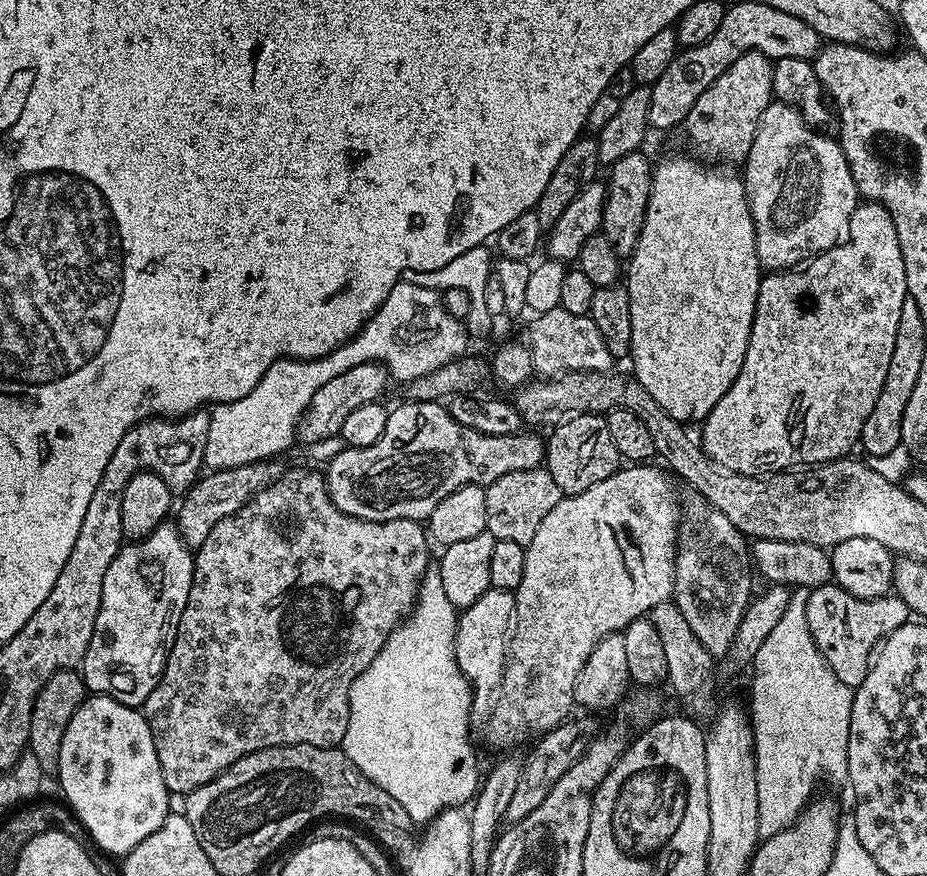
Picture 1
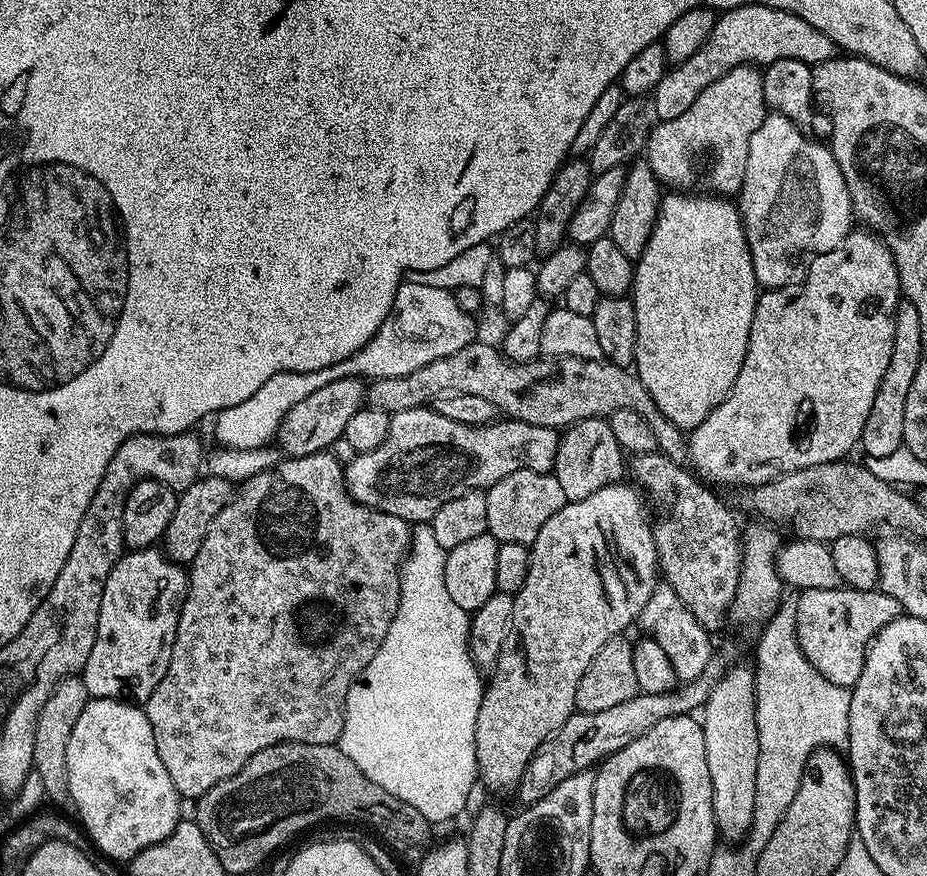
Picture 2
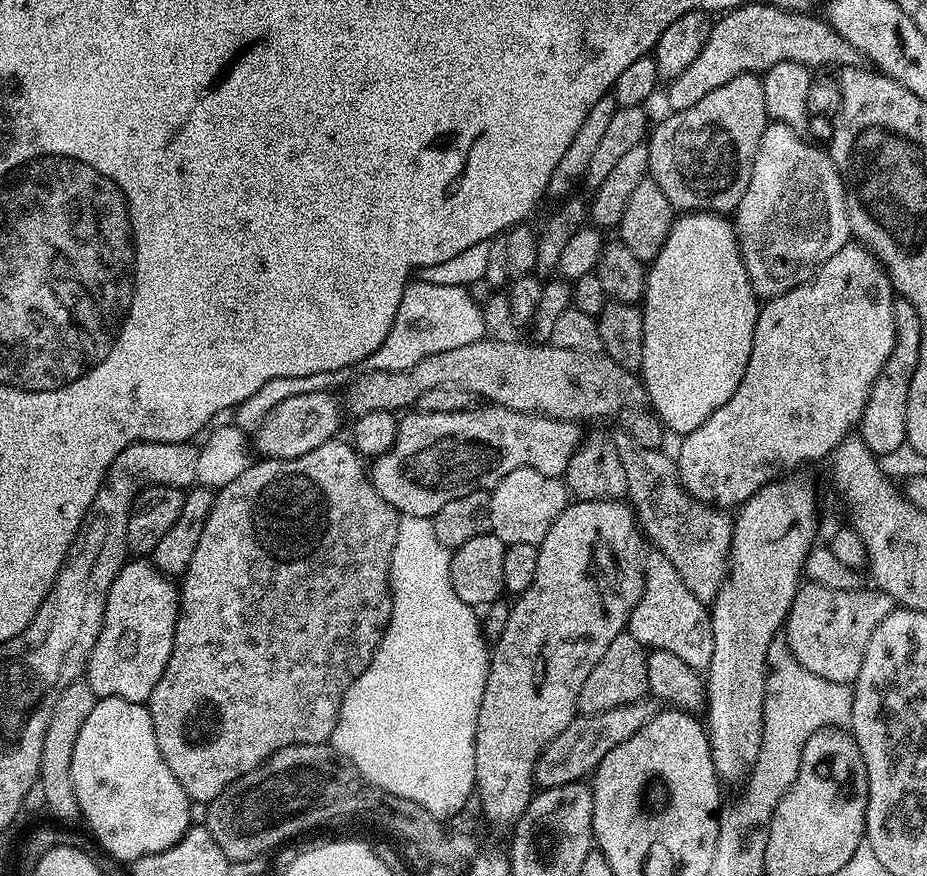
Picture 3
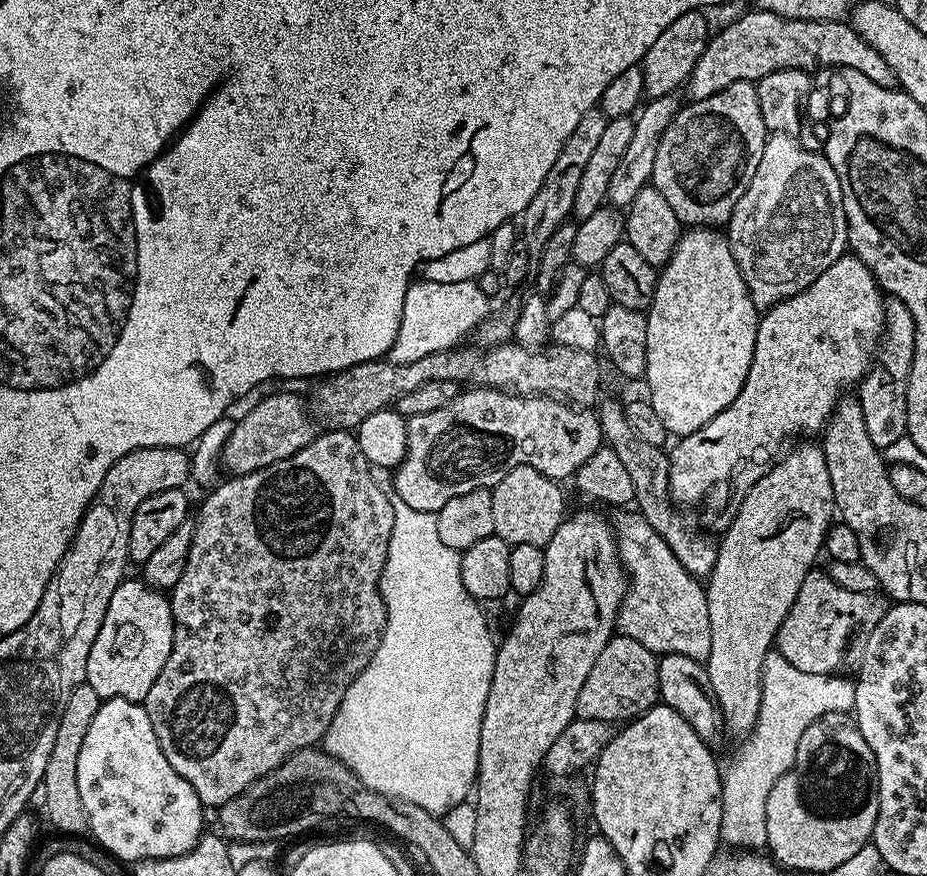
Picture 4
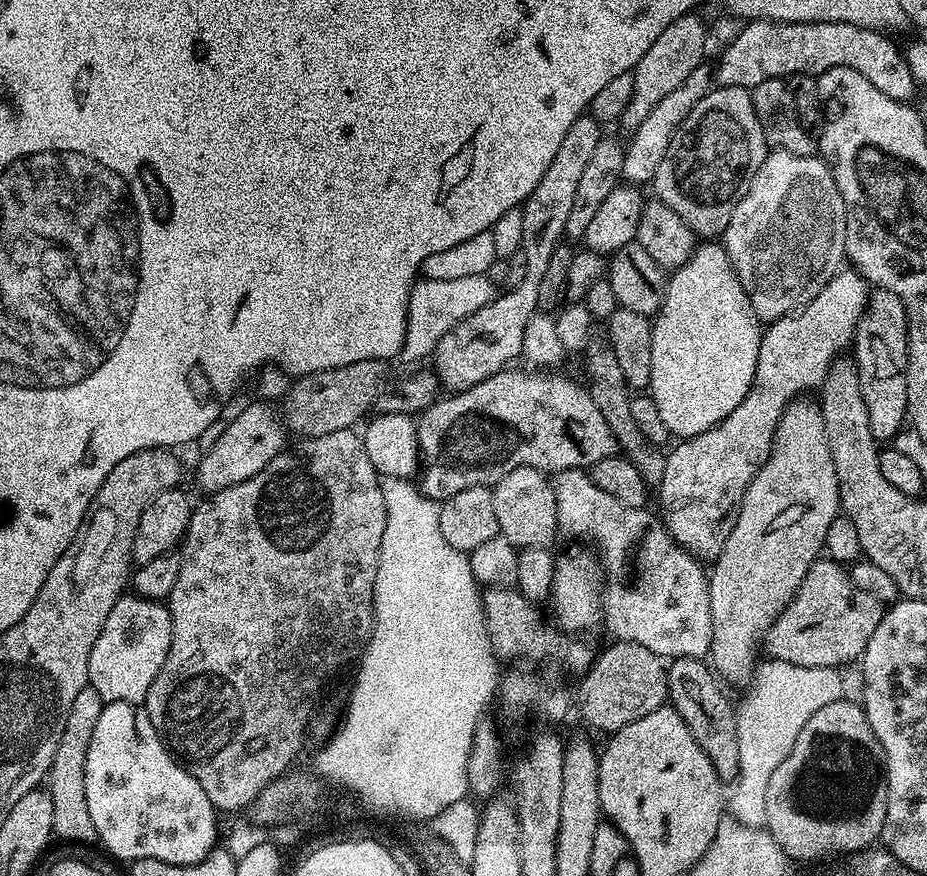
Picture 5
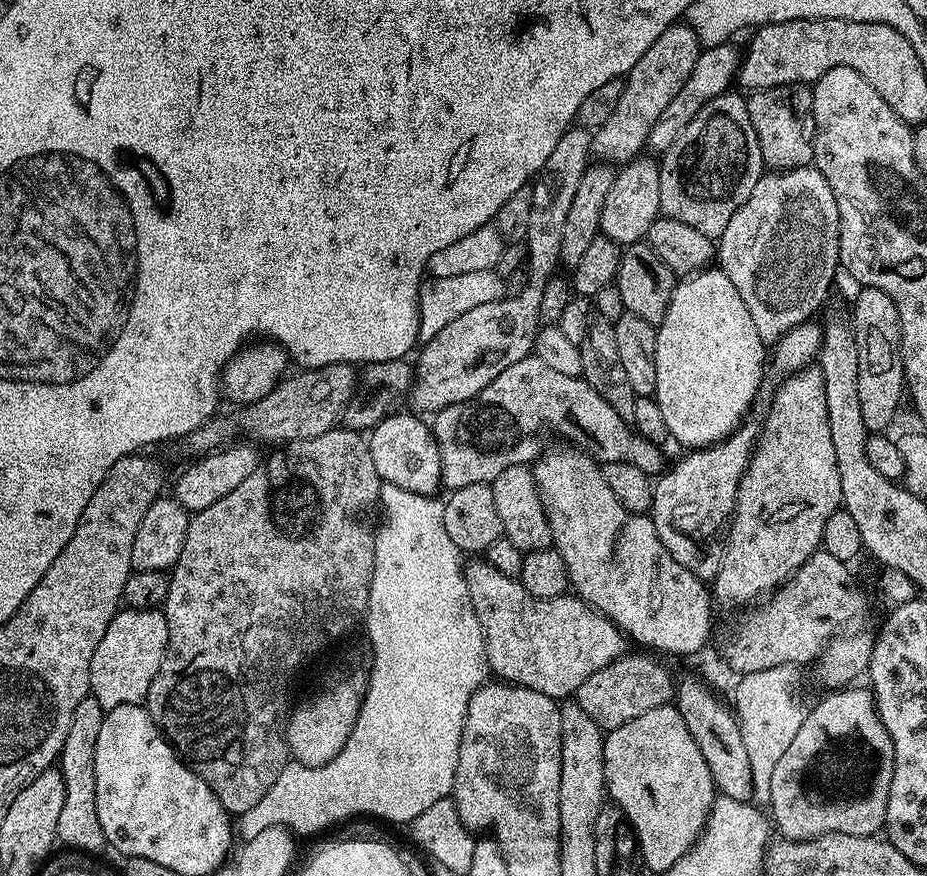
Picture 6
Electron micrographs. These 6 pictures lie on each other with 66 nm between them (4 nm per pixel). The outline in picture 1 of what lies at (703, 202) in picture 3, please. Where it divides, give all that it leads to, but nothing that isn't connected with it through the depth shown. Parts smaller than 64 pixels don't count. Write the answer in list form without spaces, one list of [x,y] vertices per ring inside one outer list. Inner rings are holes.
[[[761,52],[742,54],[742,58],[718,74],[718,79],[698,97],[698,102],[690,106],[682,125],[682,133],[697,157],[708,162],[723,162],[728,166],[743,165],[748,159],[758,122],[766,106],[774,100],[772,66],[773,61]]]

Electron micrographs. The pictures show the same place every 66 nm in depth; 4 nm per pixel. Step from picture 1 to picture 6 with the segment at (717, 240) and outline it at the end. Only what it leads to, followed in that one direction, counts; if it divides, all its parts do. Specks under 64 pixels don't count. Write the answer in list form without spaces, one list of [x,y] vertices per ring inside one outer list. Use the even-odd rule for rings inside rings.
[[[709,266],[702,272],[697,272],[695,276],[681,279],[676,285],[670,298],[670,306],[662,318],[662,322],[656,328],[656,349],[654,350],[654,374],[656,375],[656,391],[654,398],[658,402],[658,410],[662,410],[662,418],[666,422],[666,430],[669,437],[680,444],[685,444],[685,449],[699,450],[708,448],[711,444],[717,444],[719,440],[724,440],[732,432],[736,431],[741,424],[745,423],[748,411],[752,408],[752,403],[756,400],[756,395],[760,392],[760,383],[764,380],[764,351],[766,345],[762,338],[758,338],[758,330],[754,330],[754,322],[750,319],[750,310],[746,310],[746,302],[738,295],[738,290],[734,290],[734,284],[730,282],[724,269],[719,266]]]

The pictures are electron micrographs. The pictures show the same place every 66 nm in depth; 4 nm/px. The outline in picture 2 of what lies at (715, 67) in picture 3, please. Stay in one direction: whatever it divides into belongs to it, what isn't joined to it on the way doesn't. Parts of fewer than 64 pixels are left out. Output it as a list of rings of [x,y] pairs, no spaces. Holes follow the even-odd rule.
[[[746,2],[737,8],[721,11],[702,50],[698,50],[698,54],[690,54],[686,62],[669,67],[650,97],[650,108],[657,121],[678,118],[678,114],[683,114],[690,110],[690,106],[694,106],[694,98],[698,98],[698,94],[702,94],[702,90],[706,90],[710,82],[718,82],[722,74],[738,66],[767,66],[782,58],[794,58],[798,62],[815,66],[833,59],[837,52],[838,49],[830,42],[830,38],[826,38],[822,30],[814,30],[810,22],[802,22],[802,18],[781,8]]]

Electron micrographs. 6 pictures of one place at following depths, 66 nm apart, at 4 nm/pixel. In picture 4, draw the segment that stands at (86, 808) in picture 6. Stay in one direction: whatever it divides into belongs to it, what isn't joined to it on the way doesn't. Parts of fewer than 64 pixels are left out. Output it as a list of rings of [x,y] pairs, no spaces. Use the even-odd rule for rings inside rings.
[[[88,683],[80,684],[66,698],[66,706],[62,710],[62,718],[58,722],[58,735],[54,738],[54,750],[50,750],[50,759],[46,761],[46,802],[42,812],[57,828],[57,833],[65,836],[83,837],[88,832],[88,819],[82,798],[78,791],[78,754],[82,750],[82,741],[90,731],[90,722],[94,722],[94,714],[98,714],[102,701]]]

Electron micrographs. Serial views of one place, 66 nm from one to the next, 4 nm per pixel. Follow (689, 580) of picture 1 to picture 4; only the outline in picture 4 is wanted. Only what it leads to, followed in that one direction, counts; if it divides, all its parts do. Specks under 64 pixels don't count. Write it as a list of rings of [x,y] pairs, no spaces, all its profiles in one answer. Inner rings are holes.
[[[623,403],[603,404],[599,405],[596,412],[600,429],[604,435],[603,443],[610,450],[614,450],[614,454],[618,454],[622,467],[630,474],[630,482],[634,482],[634,504],[640,515],[646,518],[646,522],[650,522],[650,526],[654,526],[658,534],[662,534],[666,546],[674,550],[674,556],[678,558],[678,562],[682,562],[682,566],[686,566],[690,575],[697,578],[711,576],[716,562],[717,541],[707,531],[696,532],[697,525],[695,523],[692,525],[684,517],[687,515],[672,503],[672,495],[668,489],[670,482],[669,453],[664,448],[644,441],[630,427],[630,422],[624,413]]]

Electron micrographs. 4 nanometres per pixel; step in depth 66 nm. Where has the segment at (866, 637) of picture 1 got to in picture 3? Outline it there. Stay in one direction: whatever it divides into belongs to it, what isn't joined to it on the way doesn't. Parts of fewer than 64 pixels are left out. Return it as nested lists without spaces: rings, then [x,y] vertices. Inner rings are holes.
[[[811,582],[801,583],[782,636],[794,658],[798,658],[810,674],[818,674],[818,678],[826,678],[826,682],[839,684],[851,685],[856,681],[858,670],[862,670],[862,658],[870,634],[874,634],[878,622],[889,616],[894,607],[890,594],[879,590],[866,591],[832,590]]]

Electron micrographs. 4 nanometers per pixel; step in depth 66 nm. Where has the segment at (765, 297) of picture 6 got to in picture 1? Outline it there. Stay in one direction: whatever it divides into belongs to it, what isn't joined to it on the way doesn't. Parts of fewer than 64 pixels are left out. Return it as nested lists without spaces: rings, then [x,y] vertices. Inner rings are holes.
[[[779,102],[768,104],[758,122],[750,154],[742,165],[742,183],[754,222],[755,255],[761,269],[799,269],[812,257],[839,244],[848,231],[848,220],[856,209],[858,193],[846,162],[846,154],[842,154],[839,143],[833,137],[831,140],[824,135],[828,134],[821,134],[811,128],[802,114],[798,114],[798,110]]]

